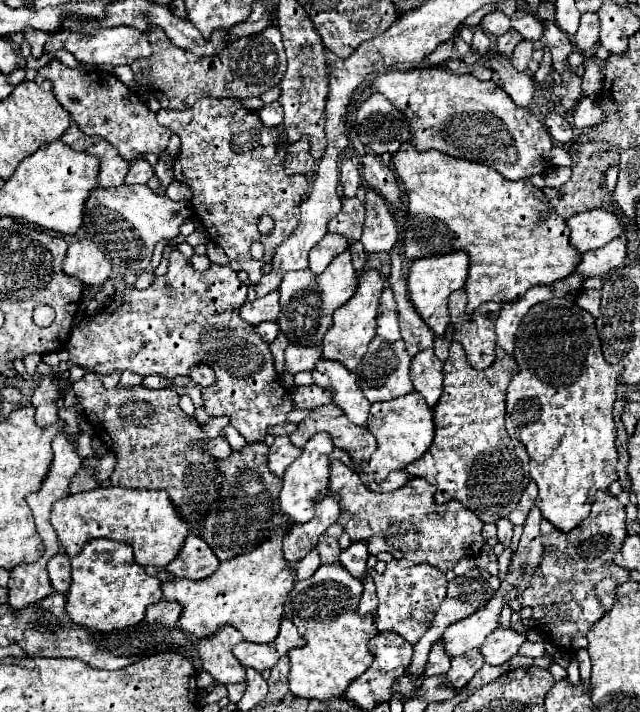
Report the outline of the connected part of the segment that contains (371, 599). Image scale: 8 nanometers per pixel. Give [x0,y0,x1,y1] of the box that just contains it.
[360,577,378,615]

